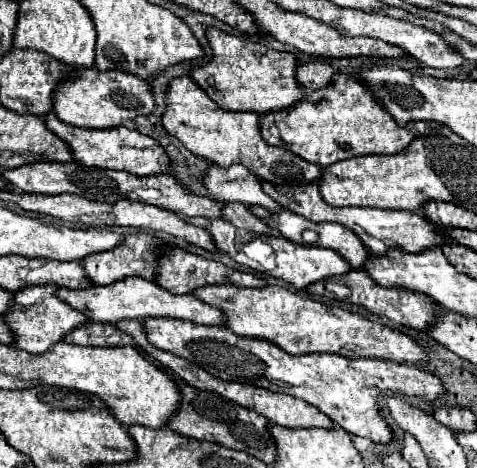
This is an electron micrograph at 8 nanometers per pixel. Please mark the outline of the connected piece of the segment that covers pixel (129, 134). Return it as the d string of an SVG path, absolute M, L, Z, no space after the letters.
M55 113L45 117L47 127L59 135L75 153L75 159L81 165L87 167L101 167L101 169L115 169L115 171L127 171L133 173L137 177L147 177L147 175L159 175L159 173L173 173L171 167L171 159L167 157L165 149L151 137L135 131L135 129L127 129L127 127L113 127L113 129L103 129L103 131L95 131L95 129L81 129L81 127L71 127L67 123L61 123Z

